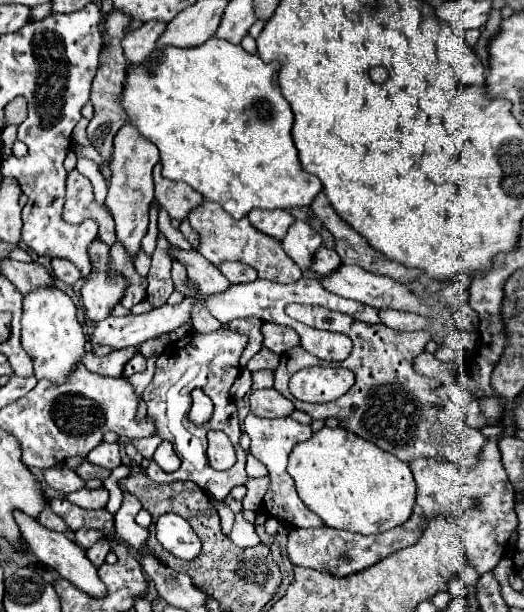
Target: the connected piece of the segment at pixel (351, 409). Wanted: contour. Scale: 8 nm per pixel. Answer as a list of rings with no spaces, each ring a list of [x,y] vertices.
[[[289,304],[286,313],[298,322],[304,322],[314,328],[326,328],[332,332],[340,332],[344,336],[350,336],[352,340],[352,352],[346,360],[340,362],[340,366],[352,370],[356,374],[356,384],[348,394],[338,398],[330,404],[306,404],[290,396],[288,380],[294,372],[312,366],[323,365],[324,361],[316,356],[308,354],[304,348],[292,348],[290,352],[282,354],[280,366],[274,372],[274,388],[294,402],[294,406],[306,414],[310,414],[314,420],[326,420],[326,418],[338,418],[340,428],[350,430],[352,434],[374,442],[378,448],[394,454],[402,462],[410,462],[416,458],[436,458],[438,446],[434,444],[436,436],[444,428],[452,428],[460,424],[462,420],[452,420],[444,414],[444,398],[438,394],[438,382],[434,378],[418,374],[412,364],[418,354],[424,352],[424,346],[430,340],[430,332],[400,332],[392,330],[384,324],[364,324],[358,322],[346,314],[326,310],[321,306],[305,306],[301,304]]]

